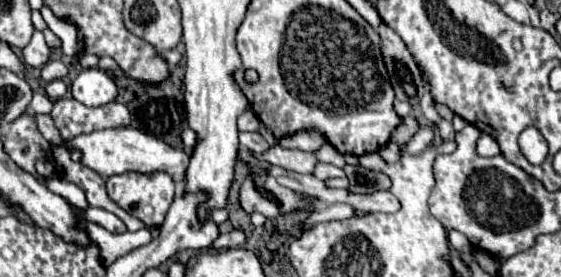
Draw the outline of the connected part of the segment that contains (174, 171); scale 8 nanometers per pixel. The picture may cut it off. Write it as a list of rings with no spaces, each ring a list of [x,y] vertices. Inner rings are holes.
[[[117,128],[117,130],[97,130],[91,134],[81,134],[67,142],[71,148],[83,150],[83,164],[89,166],[91,170],[103,174],[103,176],[113,176],[113,174],[125,174],[125,172],[139,172],[139,174],[153,174],[153,172],[167,172],[173,182],[183,182],[187,174],[187,162],[189,154],[181,148],[167,146],[163,140],[145,134],[137,128]]]

